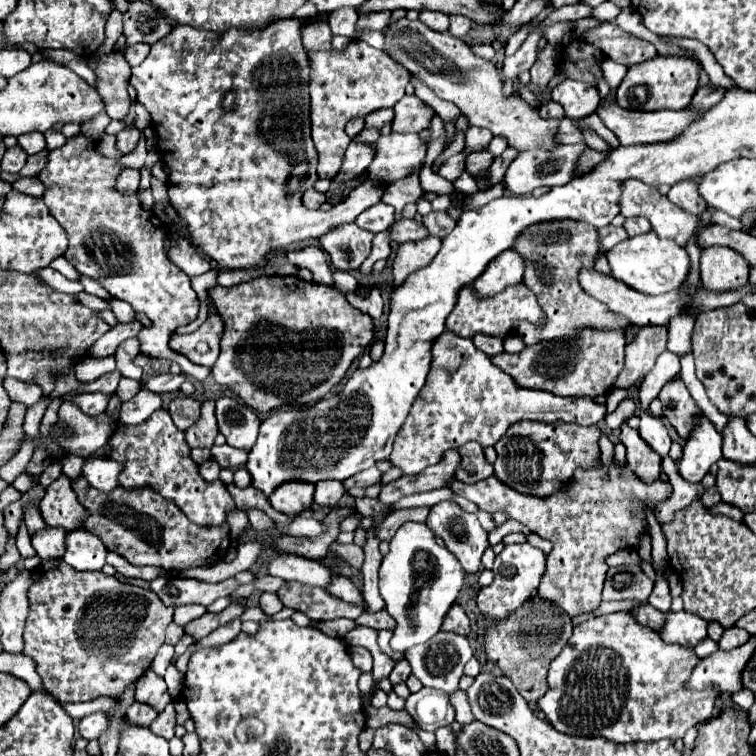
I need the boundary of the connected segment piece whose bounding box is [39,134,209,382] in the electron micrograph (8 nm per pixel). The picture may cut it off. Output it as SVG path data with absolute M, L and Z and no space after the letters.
M81 134L69 138L65 146L49 152L49 164L39 174L47 186L43 202L69 236L65 258L81 274L105 286L111 296L129 302L135 312L151 318L153 326L143 328L139 334L141 352L177 362L183 374L201 382L209 372L189 370L191 362L169 348L171 332L189 324L199 314L199 300L191 288L191 278L167 258L167 226L163 226L153 212L145 212L137 196L127 198L115 192L115 178L121 170L123 168L115 160L105 158L95 150L93 140Z

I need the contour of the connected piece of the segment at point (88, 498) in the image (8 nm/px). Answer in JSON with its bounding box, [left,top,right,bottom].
[71,476,231,572]

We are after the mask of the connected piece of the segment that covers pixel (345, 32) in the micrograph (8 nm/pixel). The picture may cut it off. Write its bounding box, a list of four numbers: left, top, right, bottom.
[327,7,359,40]

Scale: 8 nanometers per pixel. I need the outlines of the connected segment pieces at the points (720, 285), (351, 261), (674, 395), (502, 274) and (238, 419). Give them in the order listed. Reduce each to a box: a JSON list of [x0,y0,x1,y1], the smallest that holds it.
[[701,246,749,290],[319,224,373,270],[659,376,701,440],[473,248,525,298],[215,396,259,448]]

